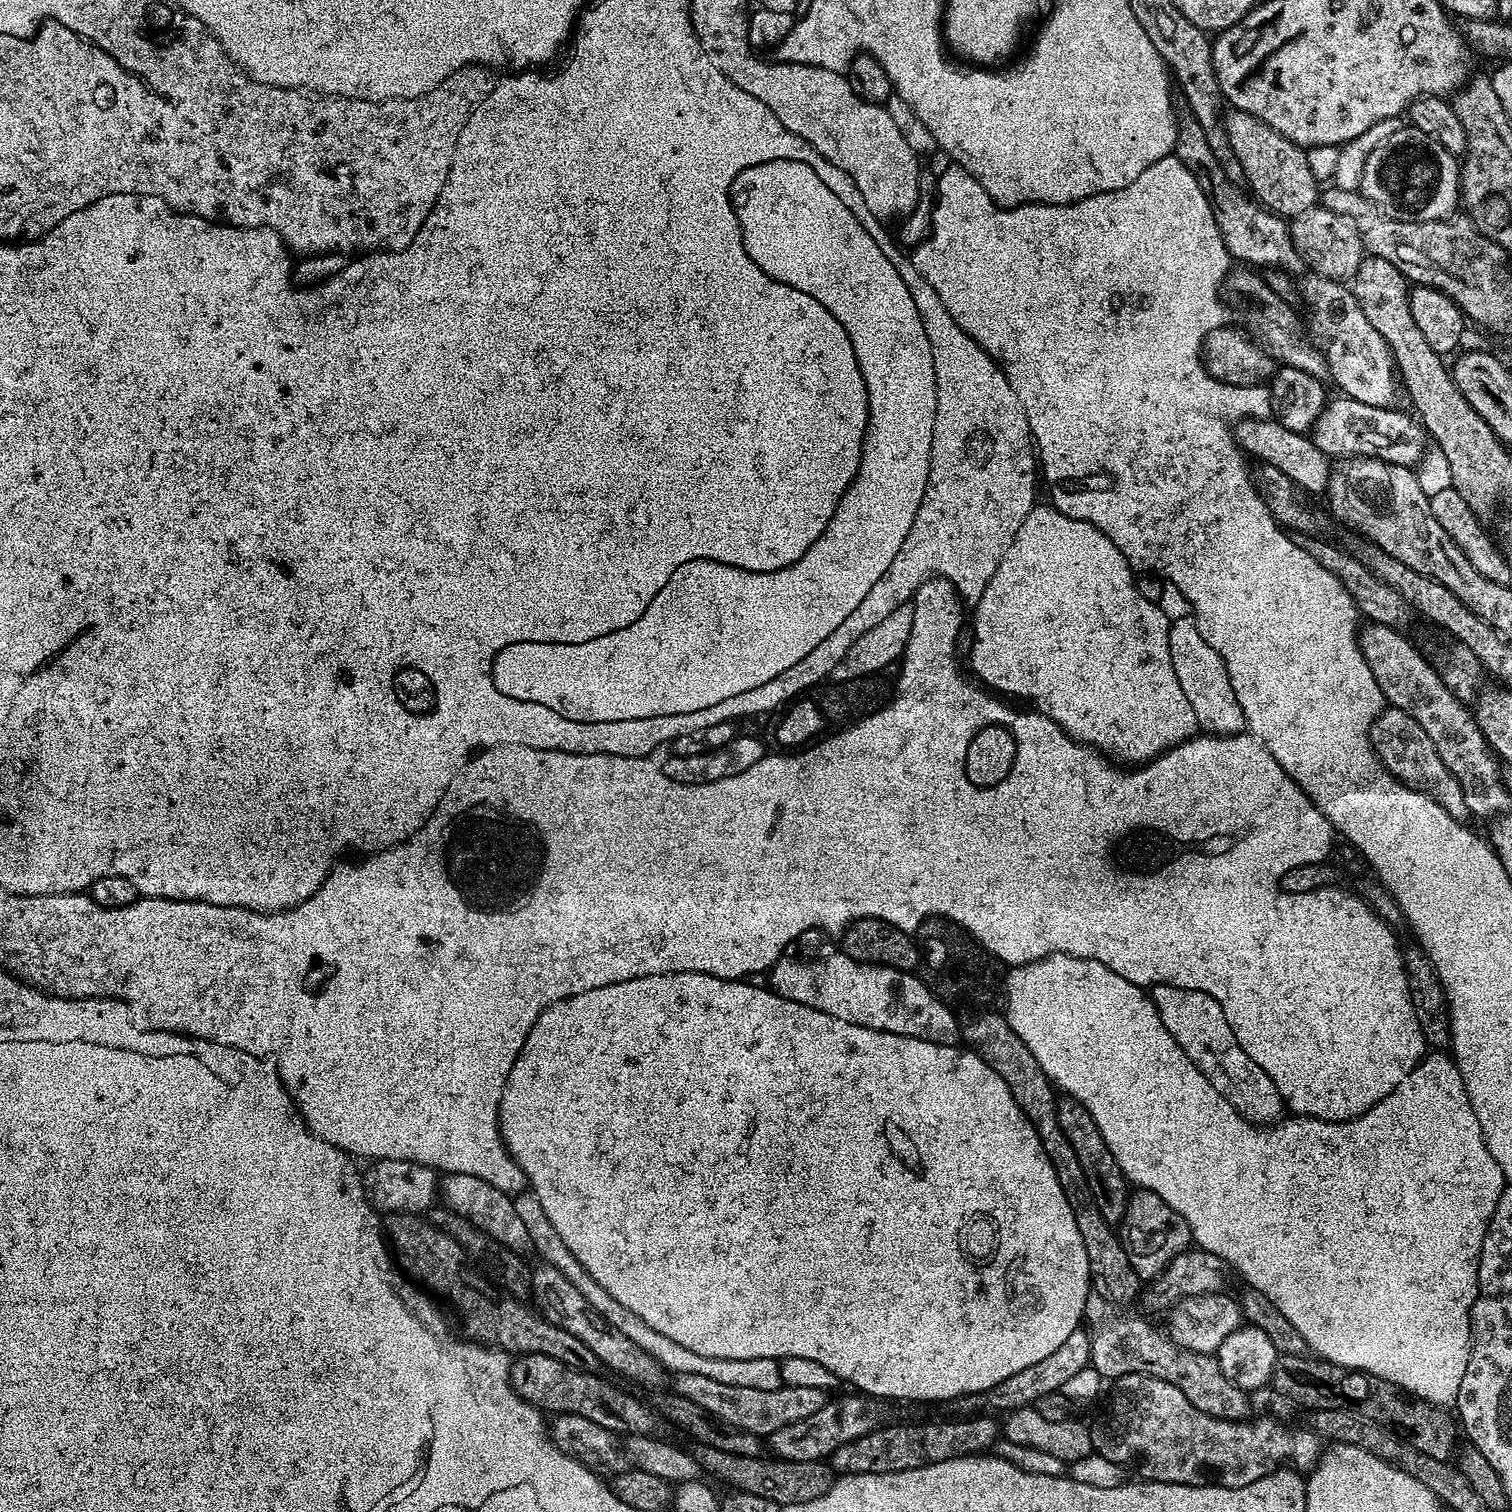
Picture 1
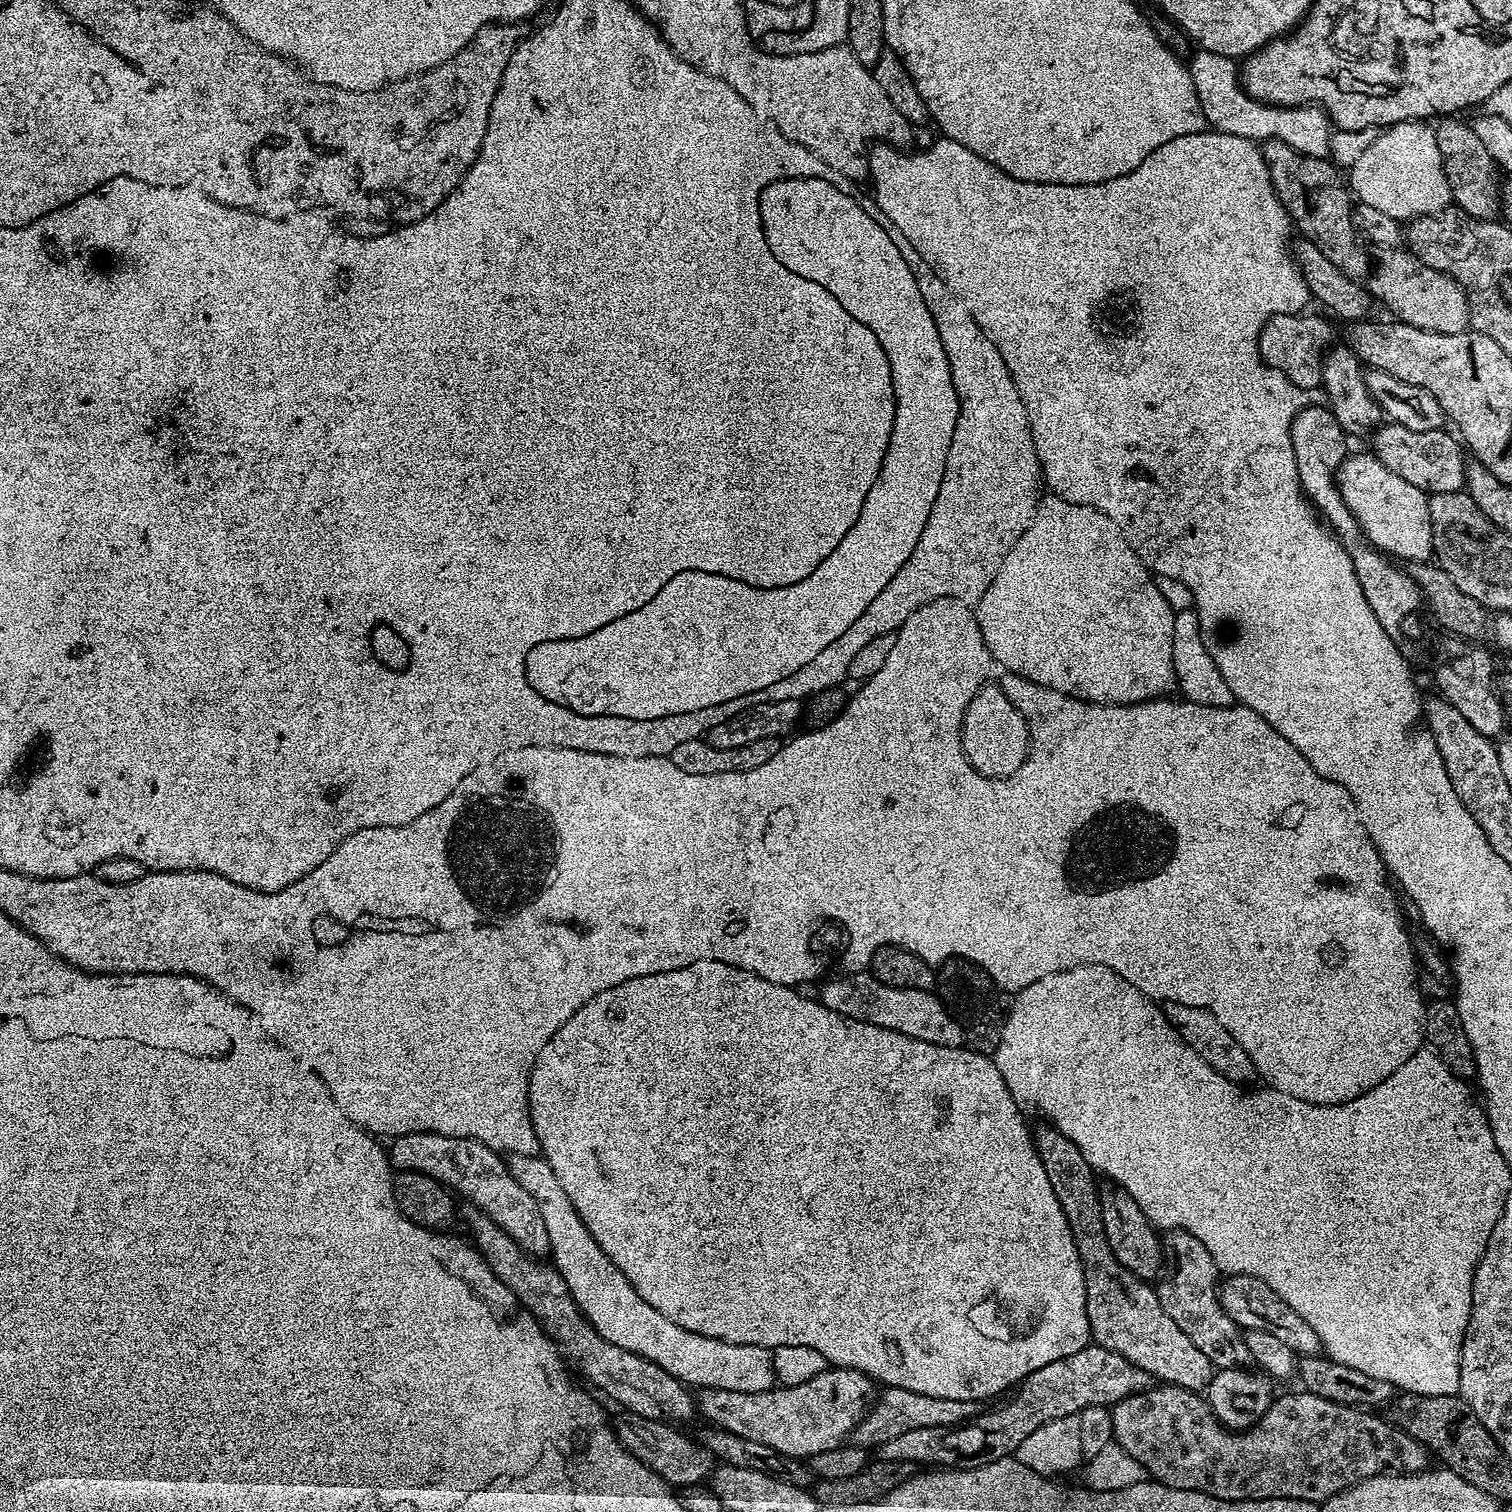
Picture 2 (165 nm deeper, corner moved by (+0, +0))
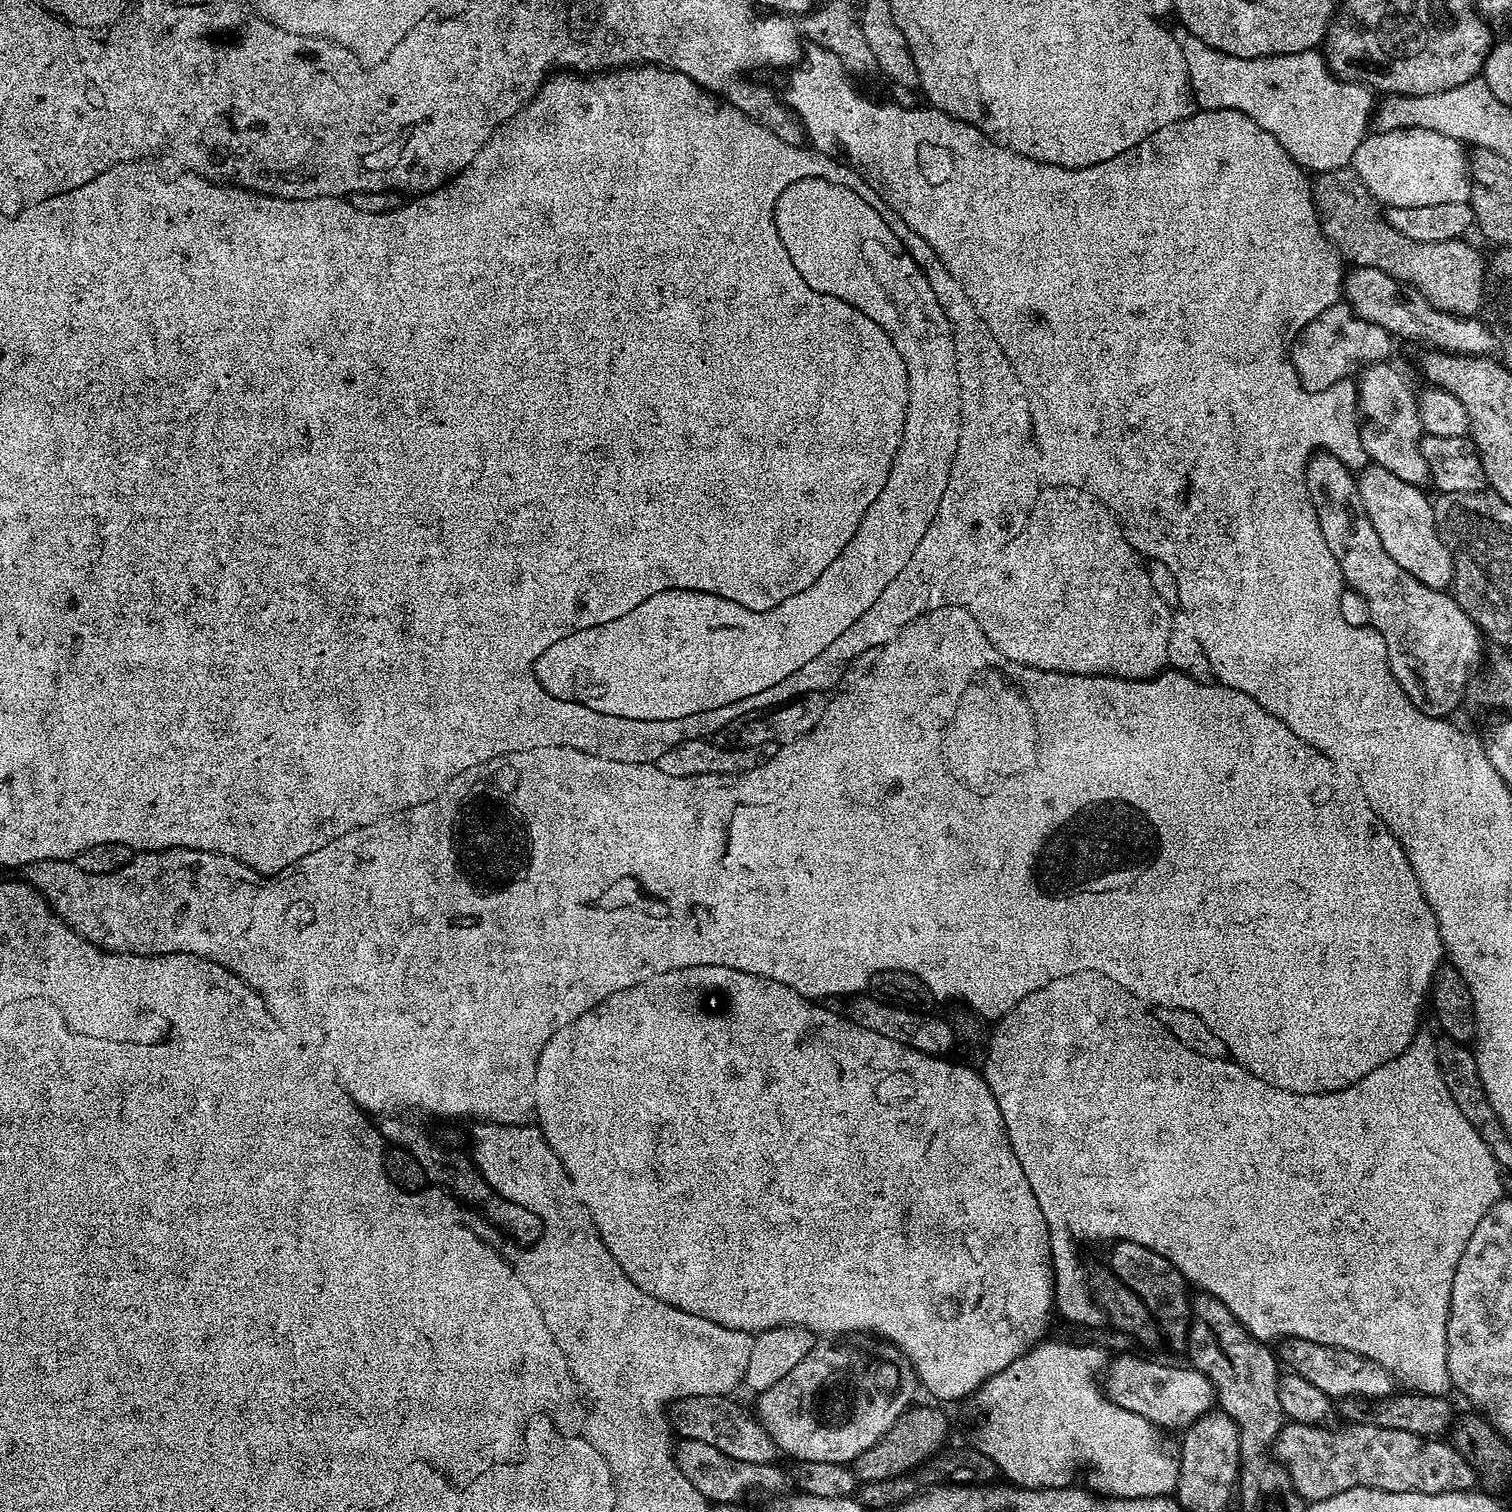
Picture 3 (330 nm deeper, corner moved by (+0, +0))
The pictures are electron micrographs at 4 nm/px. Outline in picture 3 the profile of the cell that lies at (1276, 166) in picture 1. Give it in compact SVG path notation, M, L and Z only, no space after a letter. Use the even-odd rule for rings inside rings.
M1355 171L1325 172L1315 177L1312 197L1320 215L1320 229L1349 265L1373 268L1416 288L1438 310L1451 316L1475 317L1486 300L1486 256L1467 239L1418 244L1388 224L1381 205L1366 190Z

